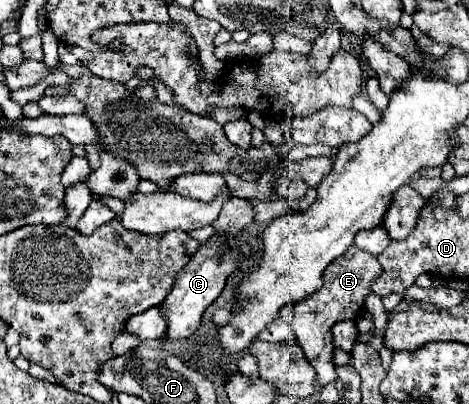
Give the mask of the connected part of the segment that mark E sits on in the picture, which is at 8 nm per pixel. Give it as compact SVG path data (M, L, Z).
M358 247L348 249L344 257L338 257L328 265L324 273L324 285L308 295L304 301L294 305L294 333L298 337L298 343L302 345L306 357L310 359L312 367L316 369L316 385L326 387L328 383L336 381L336 369L332 359L334 345L330 343L330 327L336 321L344 319L356 319L358 313L364 309L364 297L370 293L370 281L374 281L380 275L380 263L374 255L360 251Z

